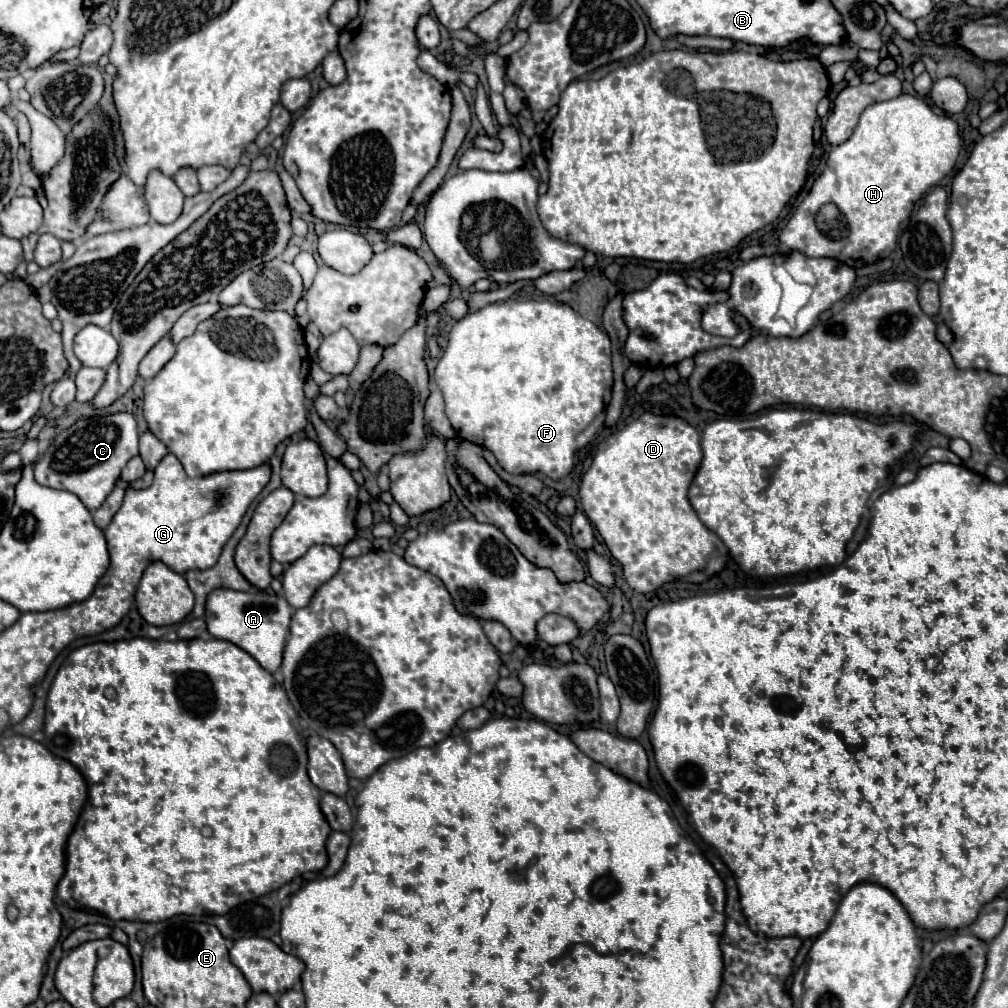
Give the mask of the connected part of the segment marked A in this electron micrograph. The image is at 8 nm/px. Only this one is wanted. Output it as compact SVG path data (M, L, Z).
M216 588L216 592L210 592L204 612L208 632L214 638L228 640L244 648L268 672L276 672L282 664L282 652L290 630L290 616L292 616L292 606L284 600L282 594L268 590L232 592L230 588Z

